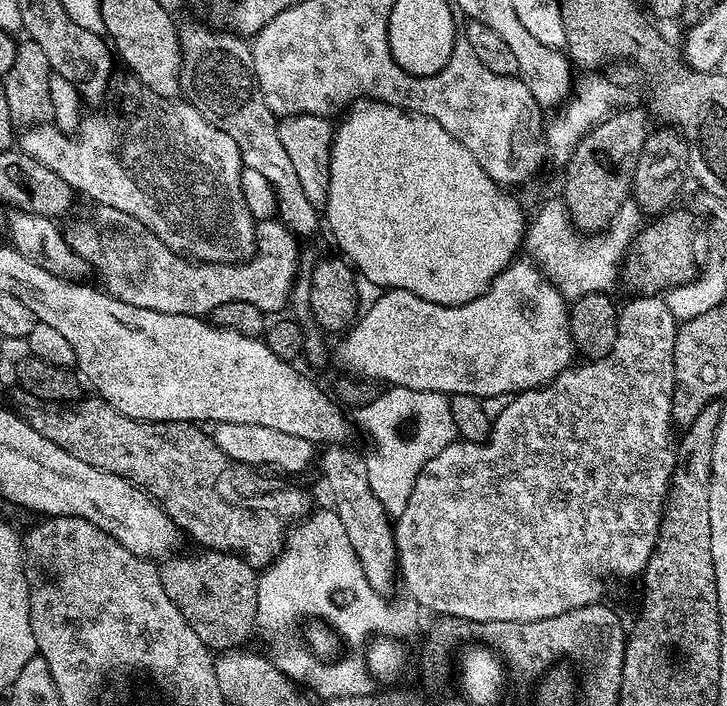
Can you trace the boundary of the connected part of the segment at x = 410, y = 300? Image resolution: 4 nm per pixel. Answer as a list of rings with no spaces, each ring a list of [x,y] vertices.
[[[517,258],[492,279],[478,298],[465,304],[435,304],[401,288],[384,291],[378,302],[343,333],[336,356],[343,370],[369,382],[385,380],[385,385],[423,392],[442,392],[481,398],[511,397],[513,394],[543,389],[555,376],[573,367],[576,344],[568,321],[569,301],[528,258]]]

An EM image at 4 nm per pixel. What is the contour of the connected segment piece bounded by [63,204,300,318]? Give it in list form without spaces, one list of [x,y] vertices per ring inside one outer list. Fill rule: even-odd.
[[[105,204],[92,206],[85,216],[77,220],[69,219],[68,228],[63,229],[65,242],[74,254],[83,258],[87,267],[101,280],[103,291],[126,302],[130,306],[142,306],[146,310],[158,310],[162,314],[186,314],[187,316],[207,317],[222,302],[250,302],[266,314],[272,314],[279,308],[287,309],[293,287],[298,279],[296,263],[300,260],[300,248],[297,237],[289,232],[279,219],[265,219],[256,225],[256,254],[247,262],[201,262],[180,256],[166,242],[162,242],[138,218],[122,214],[122,210]]]

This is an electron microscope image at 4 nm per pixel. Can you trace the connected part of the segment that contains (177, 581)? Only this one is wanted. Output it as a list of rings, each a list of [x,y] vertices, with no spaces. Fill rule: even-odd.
[[[196,550],[189,556],[172,554],[159,565],[162,590],[170,602],[178,606],[182,618],[190,622],[190,630],[213,650],[236,650],[247,638],[244,615],[254,604],[254,570],[231,552]],[[165,563],[165,564],[164,564]],[[220,648],[220,649],[219,649]]]

